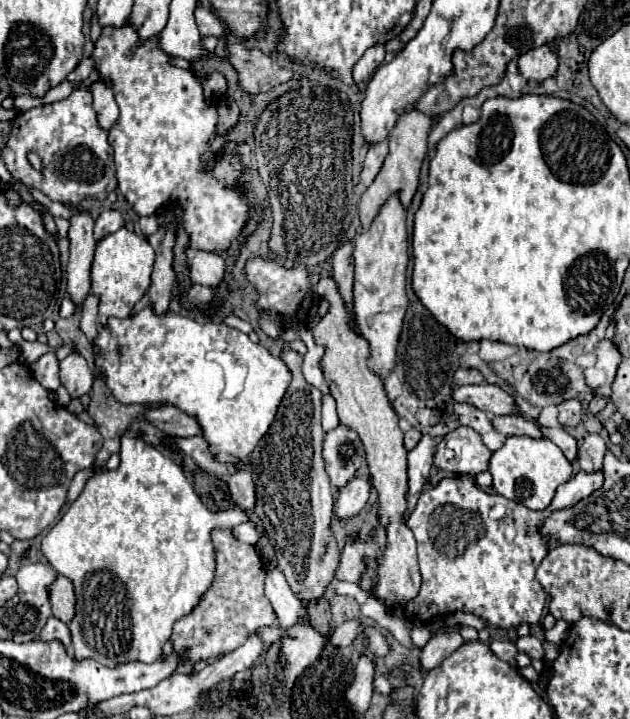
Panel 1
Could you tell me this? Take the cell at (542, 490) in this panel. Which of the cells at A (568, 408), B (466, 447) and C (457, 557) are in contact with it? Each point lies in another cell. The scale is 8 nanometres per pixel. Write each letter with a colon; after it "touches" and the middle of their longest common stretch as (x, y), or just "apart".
A: apart
B: touches (489, 460)
C: touches (527, 506)

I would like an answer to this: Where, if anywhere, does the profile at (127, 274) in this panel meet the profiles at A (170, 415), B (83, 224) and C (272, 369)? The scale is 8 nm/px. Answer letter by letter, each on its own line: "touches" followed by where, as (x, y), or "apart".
A: apart
B: touches (91, 268)
C: touches (115, 317)

